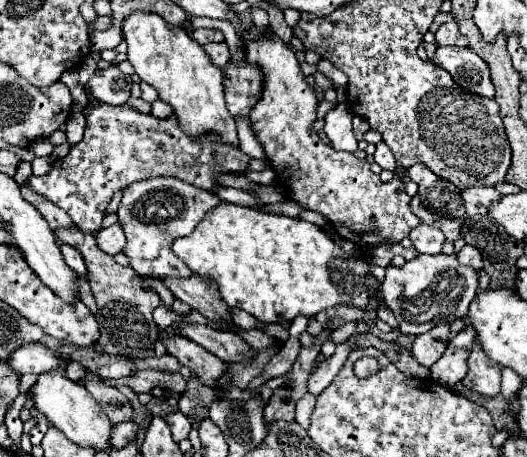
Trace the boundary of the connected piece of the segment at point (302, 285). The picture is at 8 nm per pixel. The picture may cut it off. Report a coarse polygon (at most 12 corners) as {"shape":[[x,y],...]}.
{"shape":[[221,201],[173,253],[263,323],[367,307],[367,263]]}

